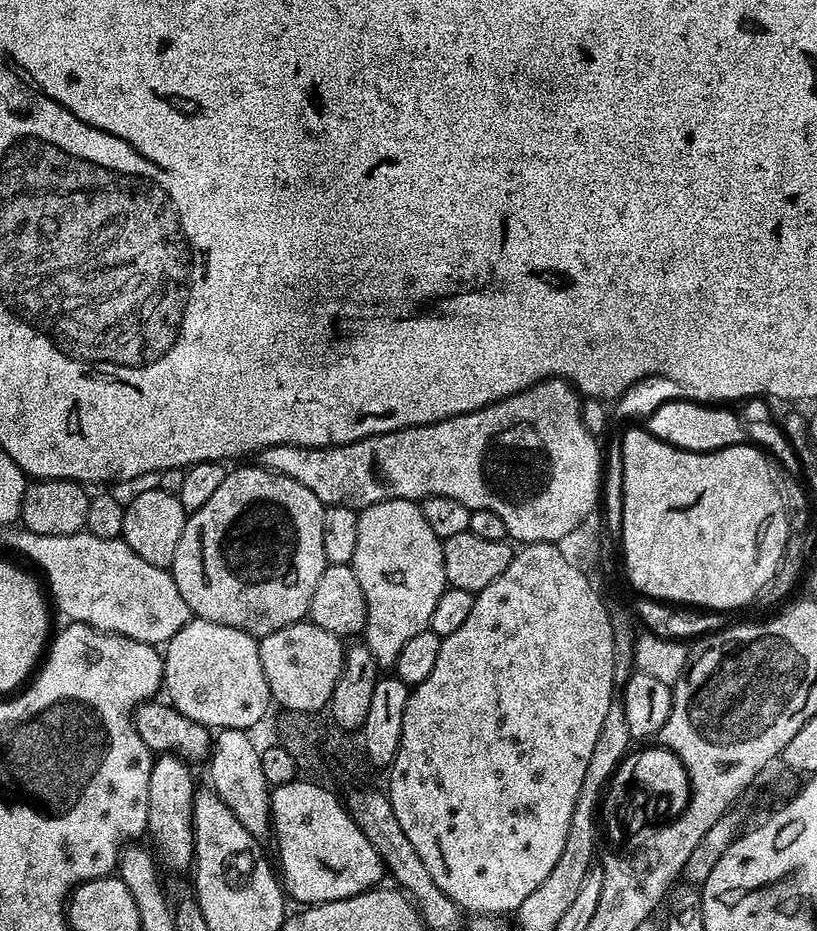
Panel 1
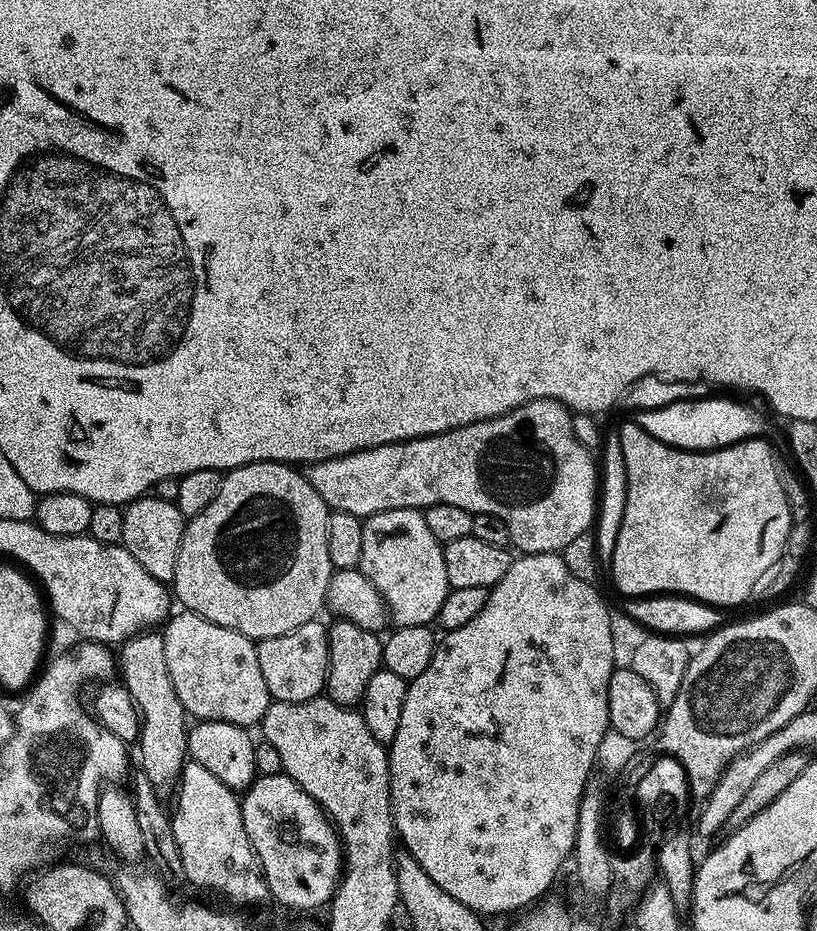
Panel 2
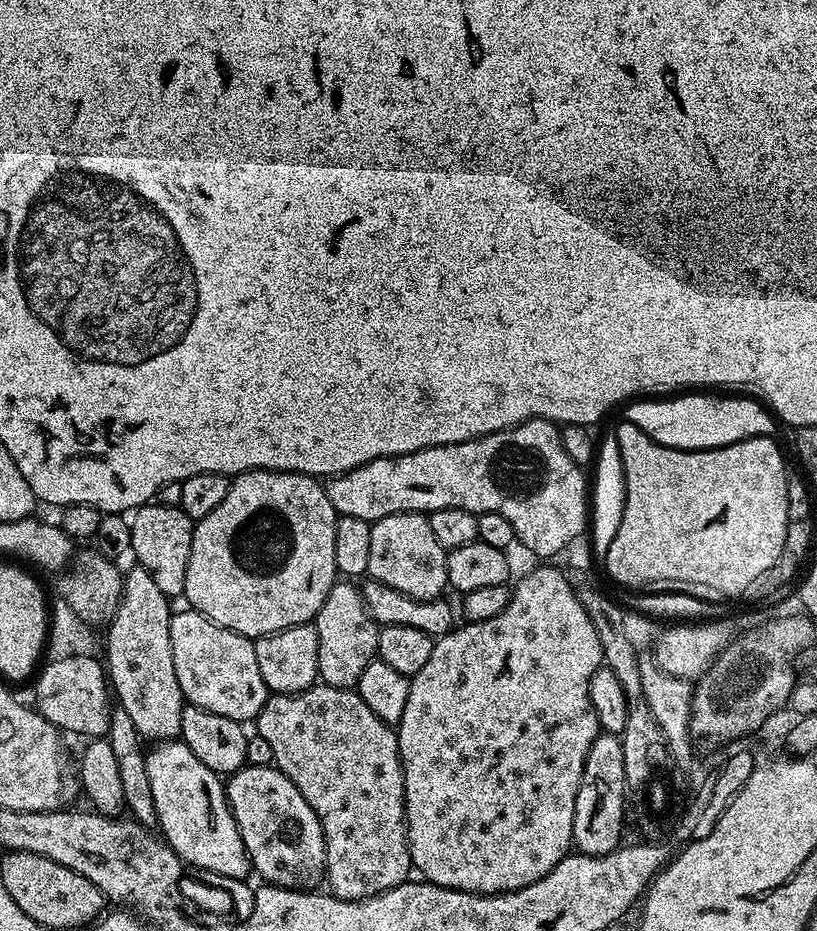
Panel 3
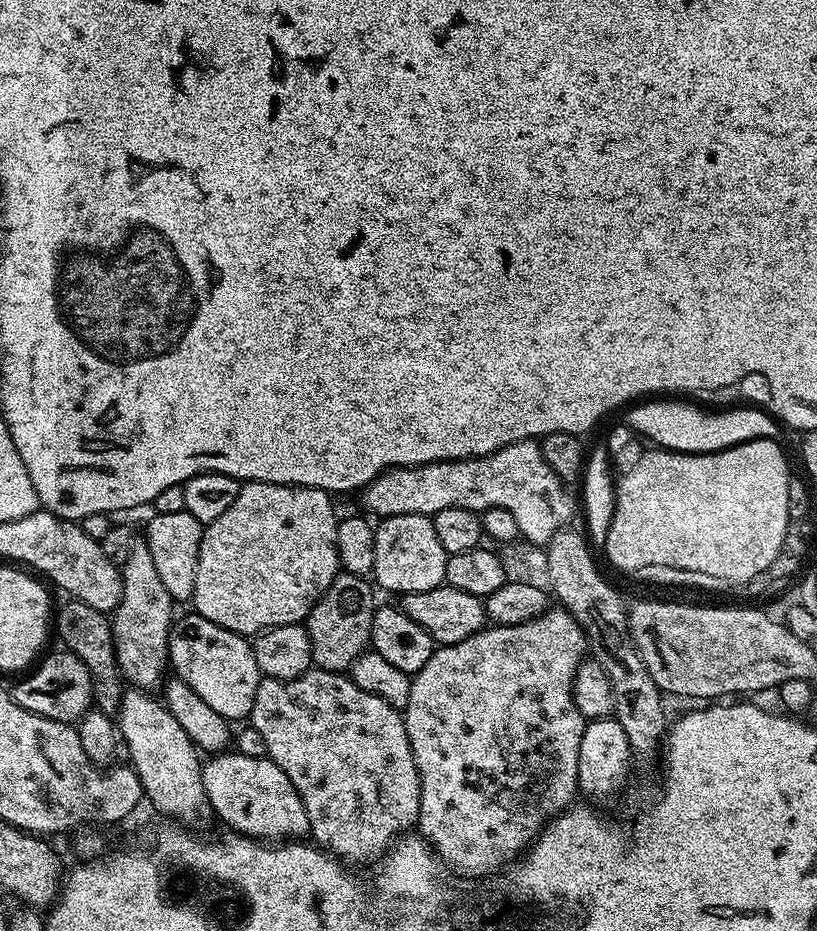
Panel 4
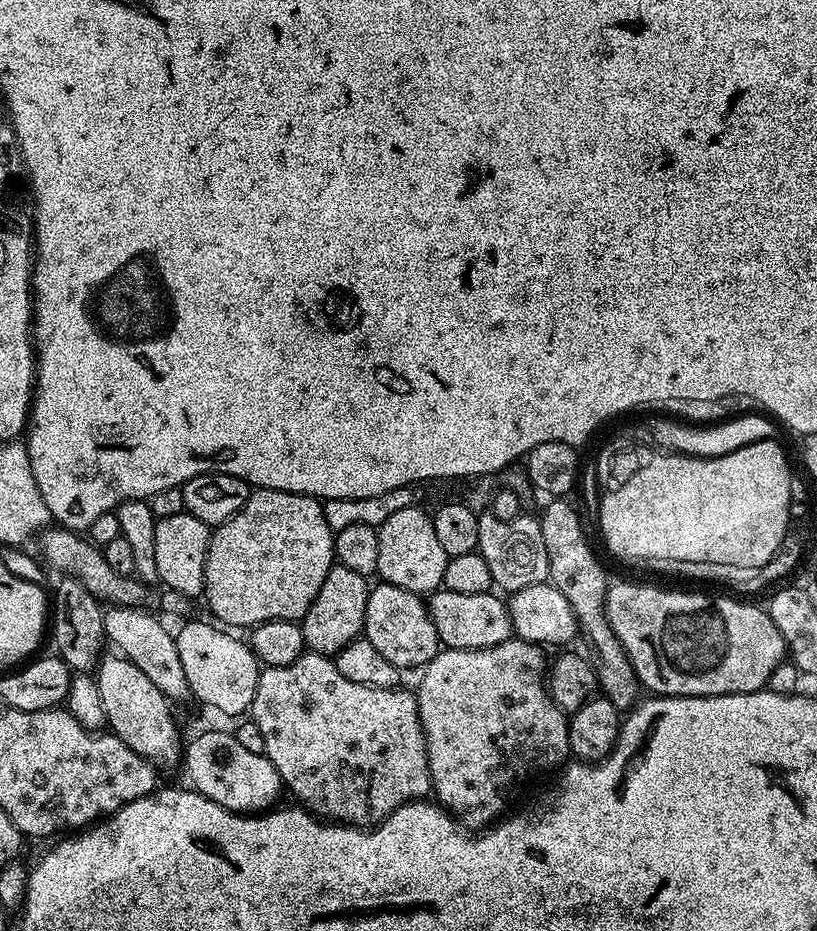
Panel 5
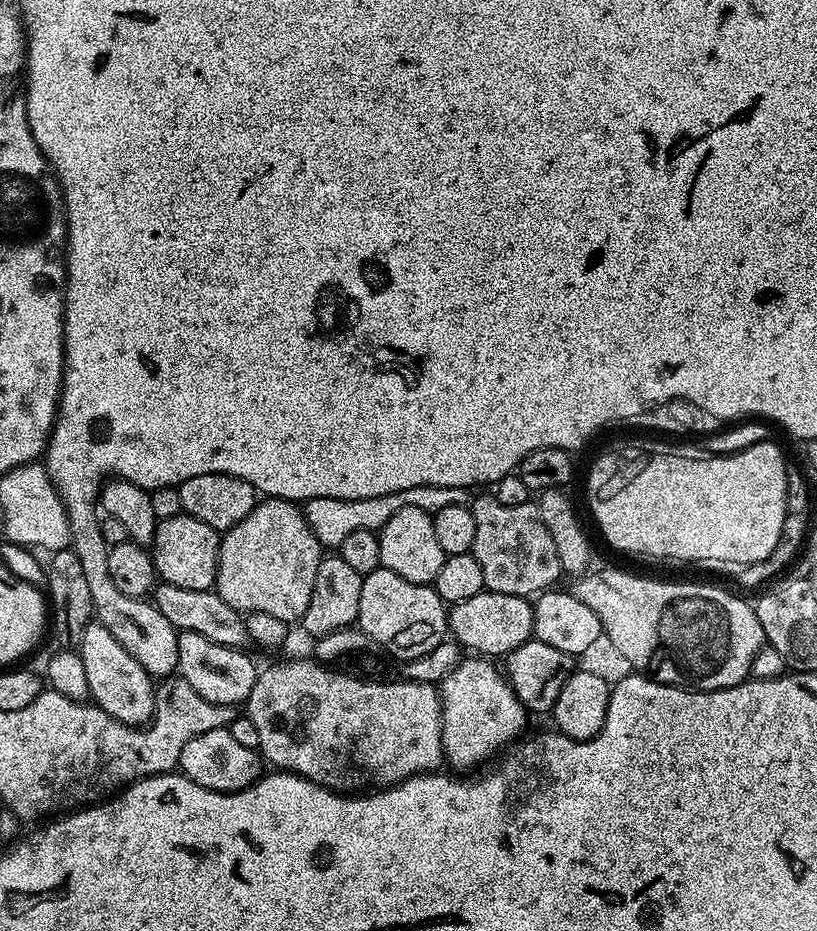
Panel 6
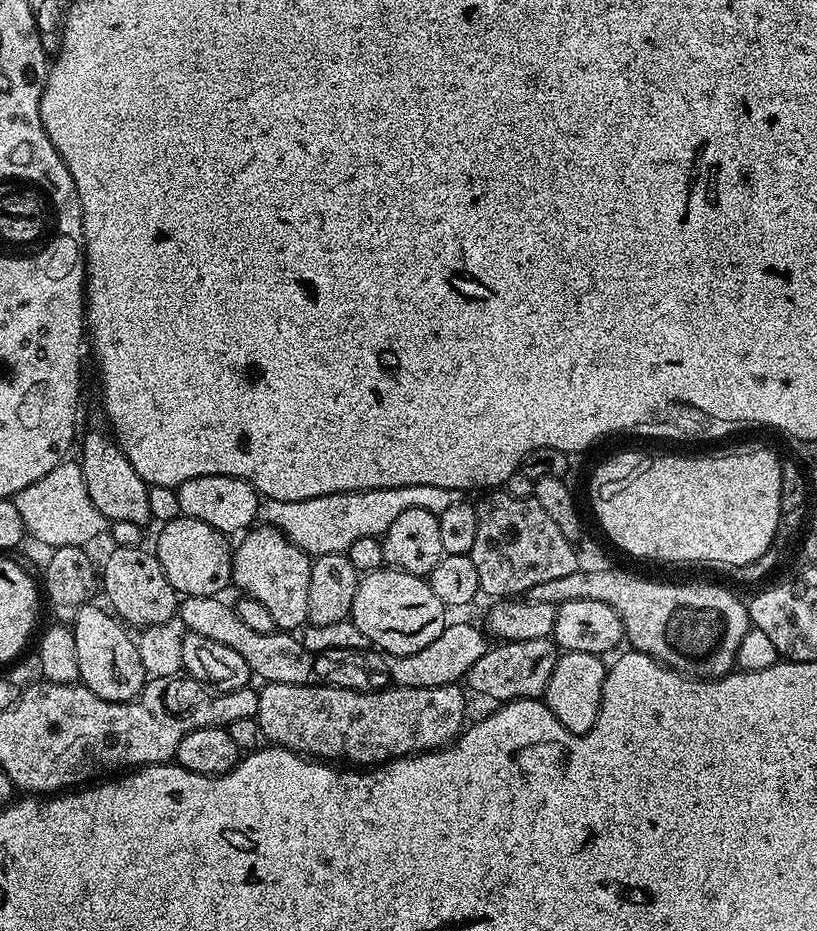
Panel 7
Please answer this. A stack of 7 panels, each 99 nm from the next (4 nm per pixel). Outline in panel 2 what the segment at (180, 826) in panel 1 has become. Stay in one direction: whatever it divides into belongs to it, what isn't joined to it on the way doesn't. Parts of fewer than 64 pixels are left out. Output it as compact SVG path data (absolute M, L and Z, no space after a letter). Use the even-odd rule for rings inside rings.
M156 630L140 632L119 645L118 676L124 689L135 702L136 709L140 711L139 769L146 774L146 778L150 778L150 786L154 786L159 797L171 797L179 785L180 774L189 759L190 720L174 690L174 682L170 682L163 635Z

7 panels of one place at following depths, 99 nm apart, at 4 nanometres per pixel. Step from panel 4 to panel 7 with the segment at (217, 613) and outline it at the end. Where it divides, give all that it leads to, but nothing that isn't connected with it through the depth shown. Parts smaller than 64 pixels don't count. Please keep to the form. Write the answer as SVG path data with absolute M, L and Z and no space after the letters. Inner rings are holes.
M253 527L243 537L245 540L235 545L232 553L232 584L240 587L244 596L262 602L262 606L270 610L270 618L274 618L277 629L303 629L308 624L306 598L310 595L313 557L294 546L294 542L280 529L260 527Z

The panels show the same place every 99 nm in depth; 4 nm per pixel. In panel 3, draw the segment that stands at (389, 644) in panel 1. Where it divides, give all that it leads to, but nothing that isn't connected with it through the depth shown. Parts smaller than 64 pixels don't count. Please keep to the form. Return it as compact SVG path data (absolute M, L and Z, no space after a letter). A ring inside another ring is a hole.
M419 512L390 514L375 521L370 530L370 566L367 575L415 600L434 600L448 588L448 557L430 531L427 515Z

